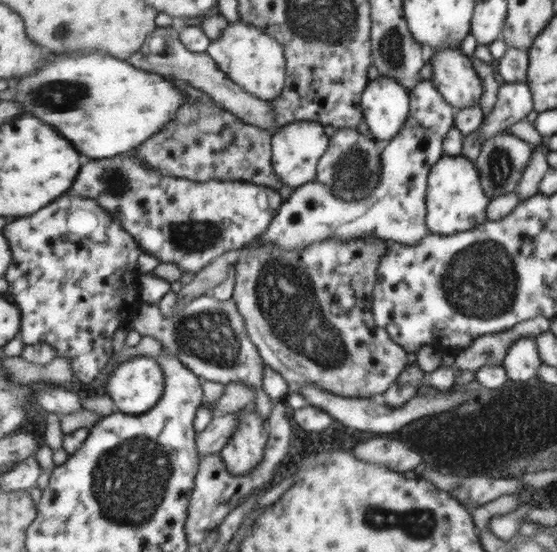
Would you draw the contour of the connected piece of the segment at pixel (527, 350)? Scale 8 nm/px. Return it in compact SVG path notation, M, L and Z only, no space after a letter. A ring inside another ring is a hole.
M529 337L515 340L503 358L501 366L507 375L507 379L515 382L527 382L538 375L539 366L538 349L535 347L534 339Z

